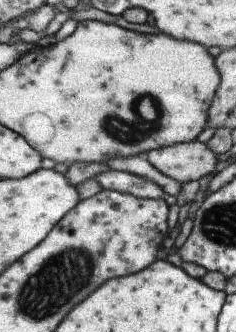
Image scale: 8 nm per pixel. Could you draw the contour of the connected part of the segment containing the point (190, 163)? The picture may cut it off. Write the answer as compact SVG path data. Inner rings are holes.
M196 139L147 151L143 157L159 173L180 184L205 177L215 169L219 159L206 143Z

